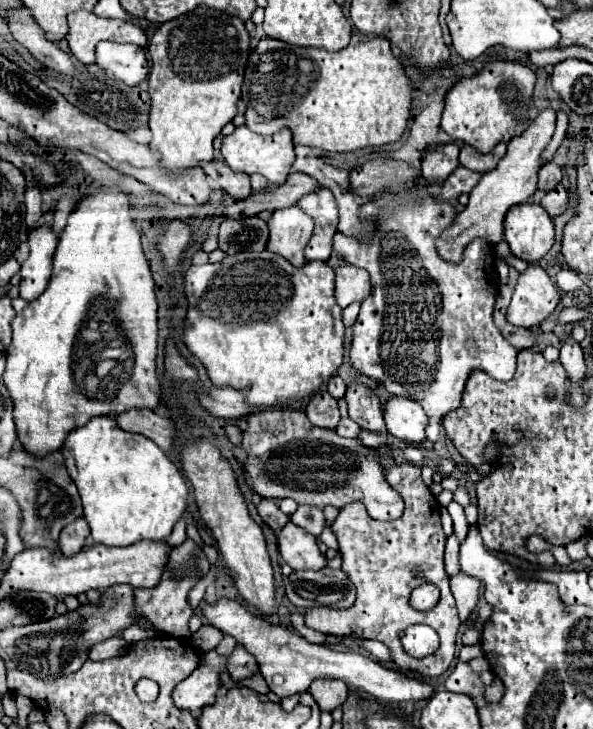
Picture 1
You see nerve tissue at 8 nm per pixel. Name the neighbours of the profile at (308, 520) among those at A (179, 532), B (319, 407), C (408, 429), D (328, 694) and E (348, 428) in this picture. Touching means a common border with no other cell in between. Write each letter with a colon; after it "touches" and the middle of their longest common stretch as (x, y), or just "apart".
A: apart
B: apart
C: apart
D: apart
E: apart

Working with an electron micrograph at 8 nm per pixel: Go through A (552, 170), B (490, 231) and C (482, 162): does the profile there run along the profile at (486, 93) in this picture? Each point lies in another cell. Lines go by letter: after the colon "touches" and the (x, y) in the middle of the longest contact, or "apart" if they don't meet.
A: apart
B: touches (525, 128)
C: touches (482, 151)

